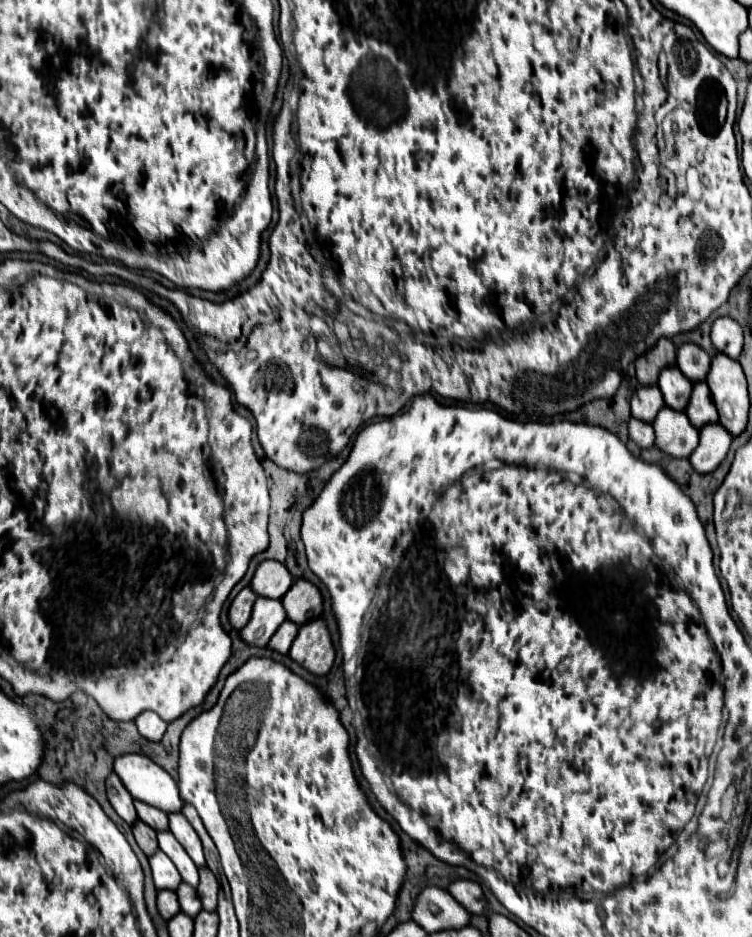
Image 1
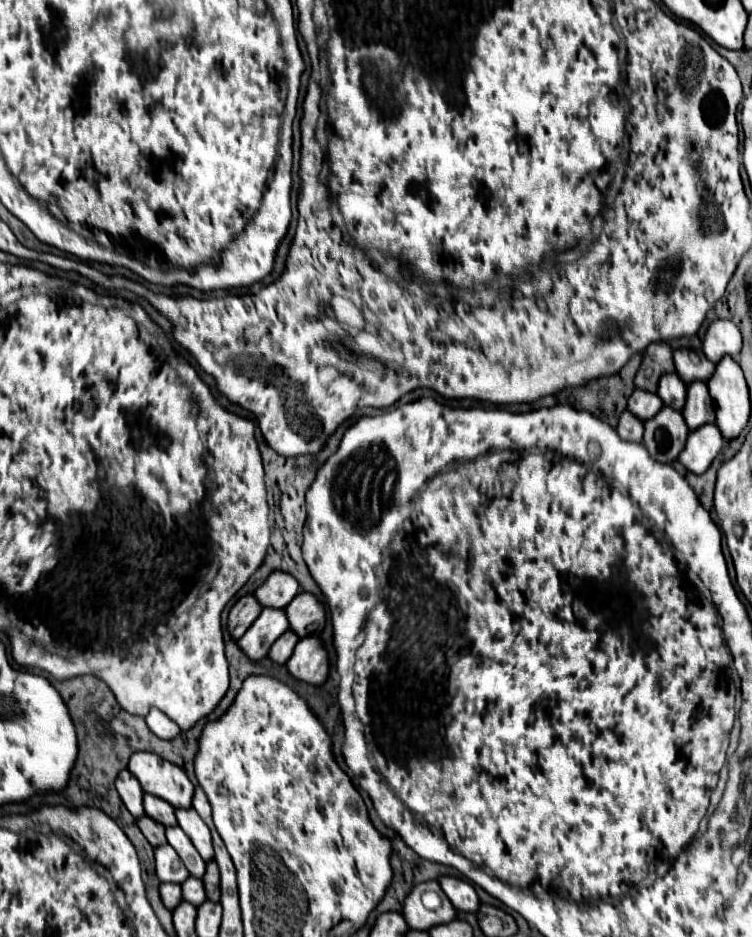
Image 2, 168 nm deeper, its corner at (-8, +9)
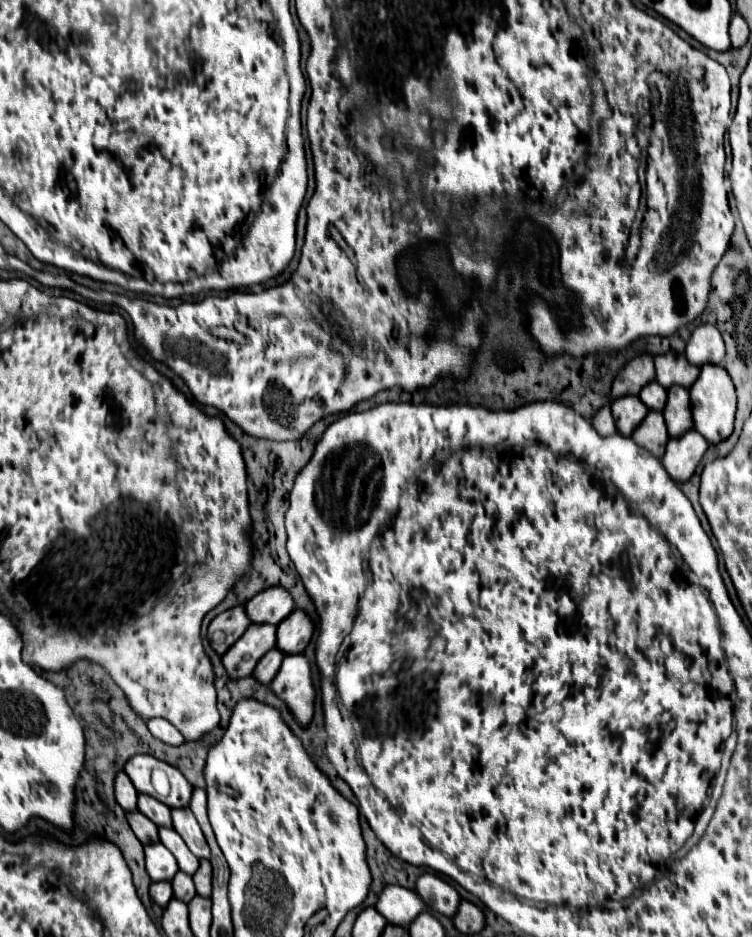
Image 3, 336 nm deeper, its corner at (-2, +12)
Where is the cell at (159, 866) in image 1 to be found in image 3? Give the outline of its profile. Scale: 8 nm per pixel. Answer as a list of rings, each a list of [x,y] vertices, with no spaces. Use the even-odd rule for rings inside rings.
[[[152,843],[144,847],[146,851],[146,871],[152,881],[172,881],[172,877],[178,873],[178,863],[174,855],[162,845]]]

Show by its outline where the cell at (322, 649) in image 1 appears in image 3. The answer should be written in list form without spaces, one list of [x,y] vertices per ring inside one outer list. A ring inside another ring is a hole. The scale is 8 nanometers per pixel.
[[[302,653],[286,655],[278,675],[270,683],[272,691],[284,699],[296,719],[306,725],[312,719],[314,707],[314,685],[312,685],[312,671],[310,663]]]

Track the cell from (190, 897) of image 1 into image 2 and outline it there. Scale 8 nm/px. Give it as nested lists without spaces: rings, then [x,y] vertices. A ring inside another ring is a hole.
[[[190,876],[186,882],[182,882],[182,898],[194,906],[200,906],[206,900],[202,880]]]

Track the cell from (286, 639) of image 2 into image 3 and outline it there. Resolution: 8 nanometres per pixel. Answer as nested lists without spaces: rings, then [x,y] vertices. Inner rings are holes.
[[[276,647],[270,649],[268,655],[264,655],[264,657],[258,661],[258,665],[256,665],[256,669],[254,669],[254,677],[256,677],[260,683],[270,683],[270,681],[274,679],[274,675],[278,673],[282,659],[284,659],[284,653],[280,653],[280,649],[276,649]]]

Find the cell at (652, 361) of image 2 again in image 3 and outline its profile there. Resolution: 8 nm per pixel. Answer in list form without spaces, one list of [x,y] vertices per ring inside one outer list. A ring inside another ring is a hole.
[[[638,355],[634,357],[614,379],[612,385],[612,399],[624,395],[638,395],[640,389],[656,377],[654,371],[654,357],[652,355]]]

